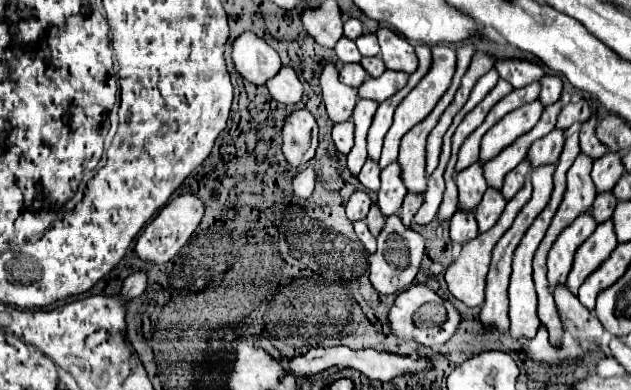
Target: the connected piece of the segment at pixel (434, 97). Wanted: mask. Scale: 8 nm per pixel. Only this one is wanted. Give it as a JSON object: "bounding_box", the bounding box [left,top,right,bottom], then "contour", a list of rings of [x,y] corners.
{"bounding_box":[380,46,456,170],"contour":[[[432,46],[432,66],[428,70],[428,74],[418,82],[418,86],[404,98],[404,102],[400,102],[400,106],[396,108],[396,114],[394,114],[394,124],[392,128],[388,130],[386,138],[384,138],[384,148],[382,148],[382,156],[380,156],[380,170],[384,170],[388,164],[396,162],[396,156],[398,156],[398,146],[400,146],[400,140],[402,136],[414,128],[416,124],[420,124],[430,112],[432,108],[438,104],[438,100],[442,98],[442,94],[448,90],[450,86],[450,80],[452,80],[452,72],[456,68],[456,52],[452,48],[444,48],[444,46]]]}

